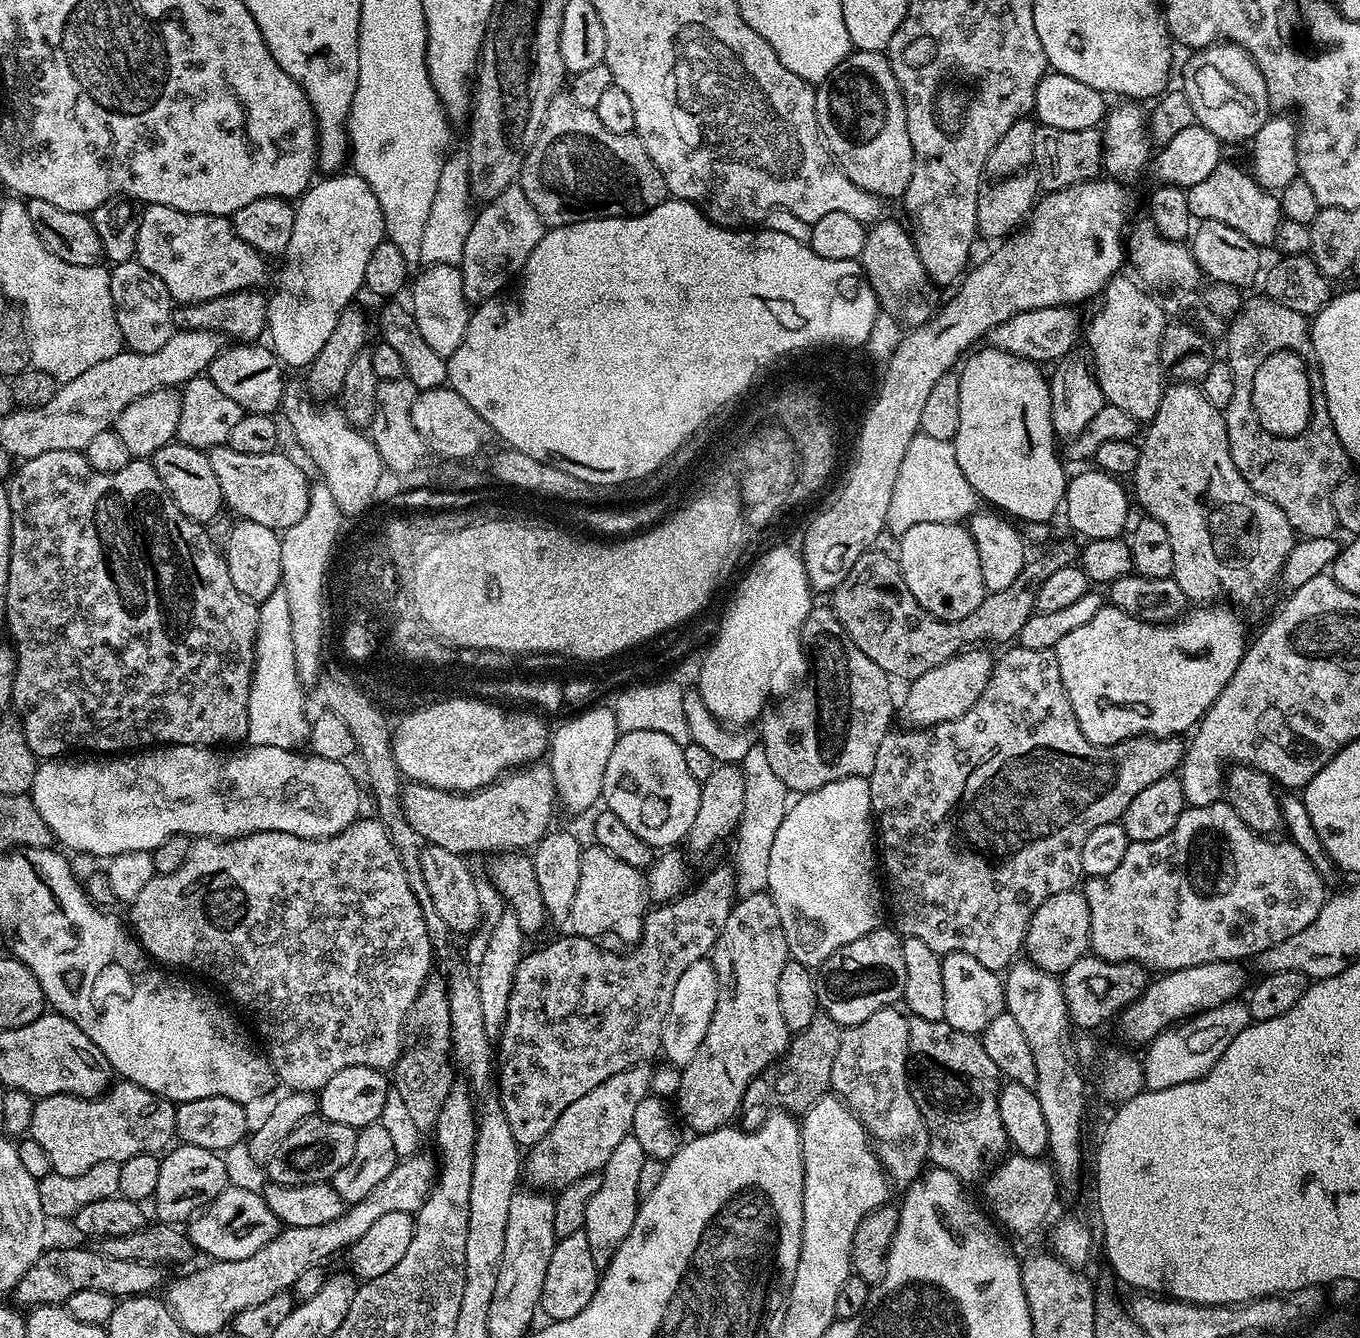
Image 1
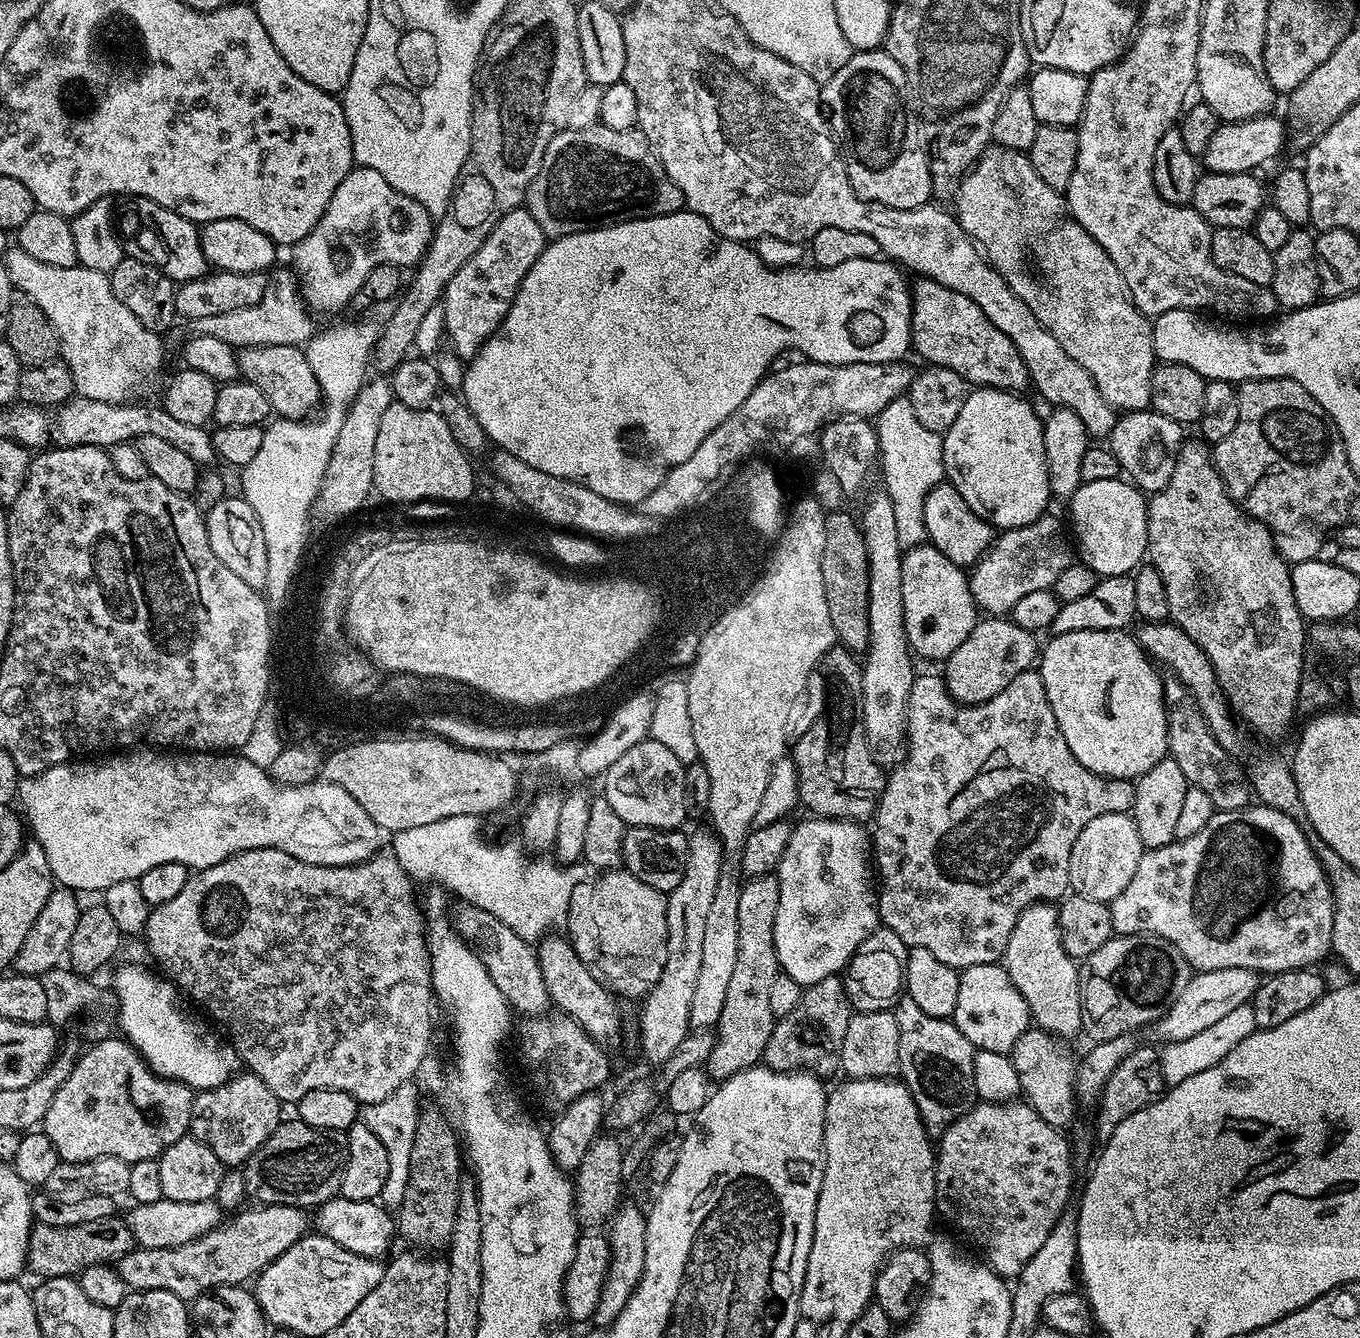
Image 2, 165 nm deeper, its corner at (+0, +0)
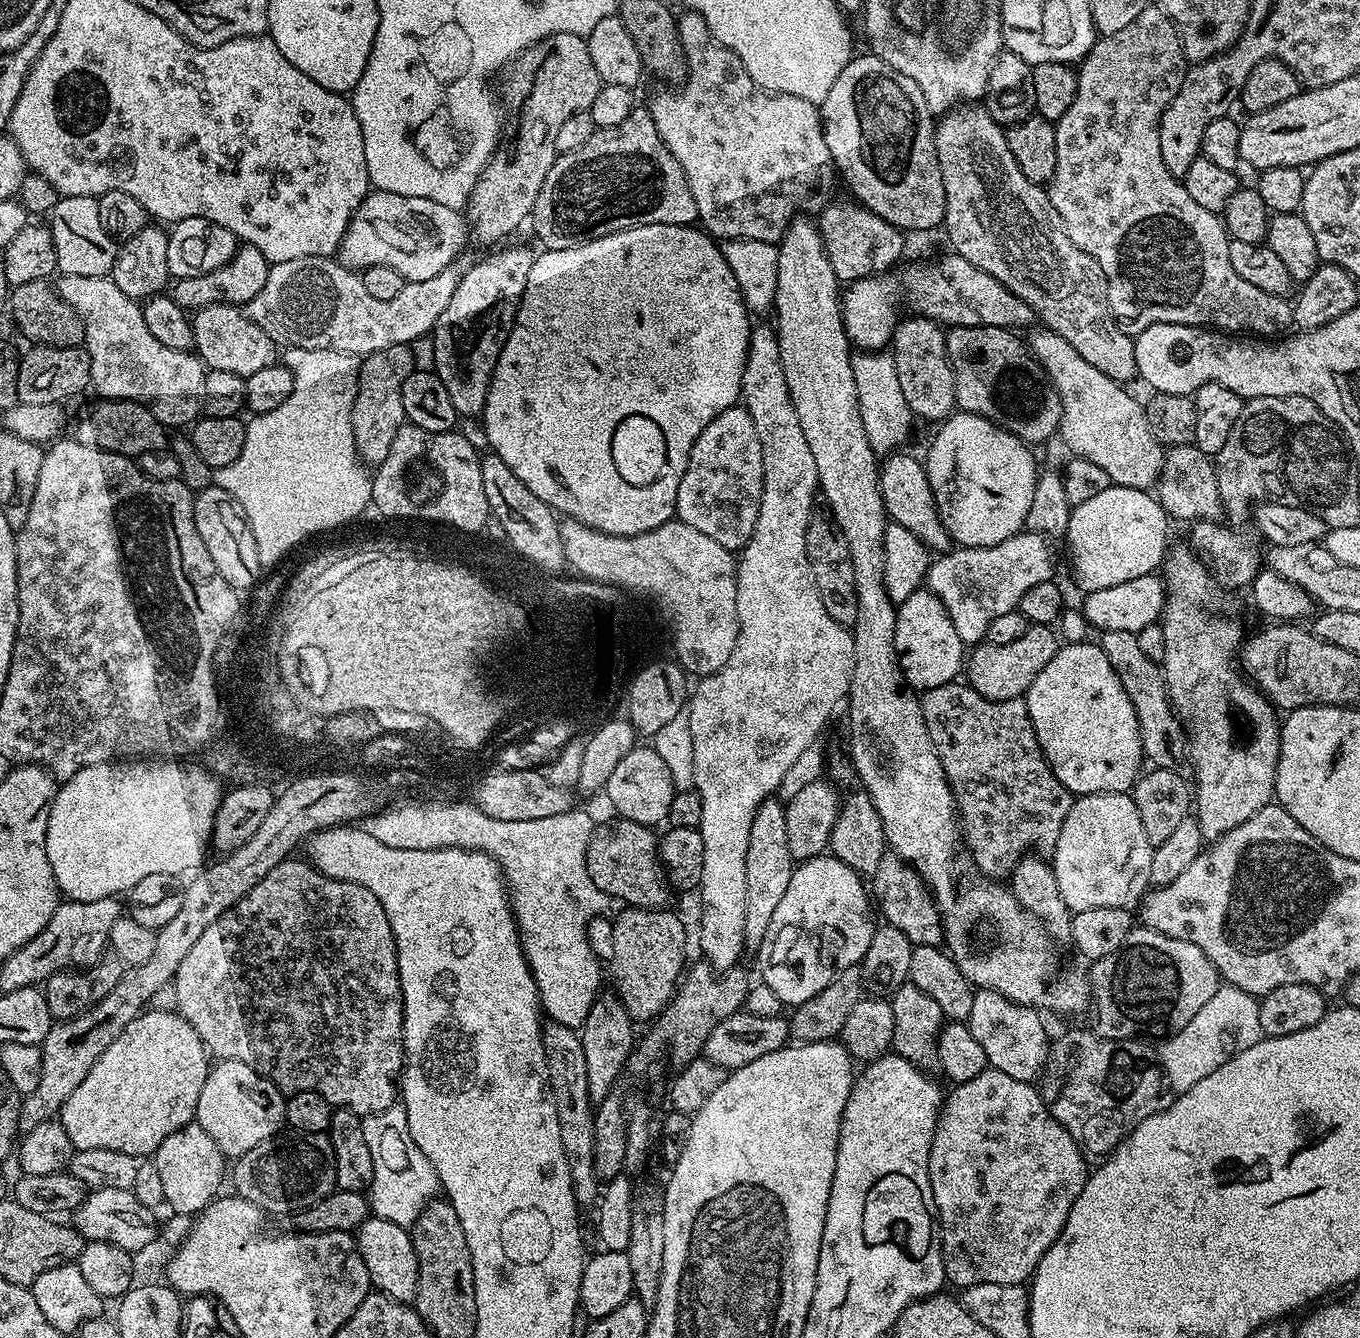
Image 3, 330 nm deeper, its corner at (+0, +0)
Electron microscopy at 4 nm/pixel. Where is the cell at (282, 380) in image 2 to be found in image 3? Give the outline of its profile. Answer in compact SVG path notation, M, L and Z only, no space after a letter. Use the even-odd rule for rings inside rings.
M211 304L195 309L191 317L194 352L211 370L226 370L247 378L266 366L277 363L278 345L235 304Z

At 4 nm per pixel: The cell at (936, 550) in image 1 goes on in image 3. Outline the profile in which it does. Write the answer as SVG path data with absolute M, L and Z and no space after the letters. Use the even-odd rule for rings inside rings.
M927 590L910 594L897 607L894 646L905 684L920 694L934 690L934 686L953 683L966 664L966 645L958 638L946 606Z

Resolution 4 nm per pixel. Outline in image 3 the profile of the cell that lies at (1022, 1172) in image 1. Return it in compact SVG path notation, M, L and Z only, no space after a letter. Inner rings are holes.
M991 1066L985 1068L978 1078L970 1078L970 1082L962 1082L951 1089L953 1092L943 1097L940 1116L936 1120L934 1138L930 1146L930 1158L928 1159L928 1173L930 1174L930 1190L934 1194L934 1206L936 1218L940 1229L940 1252L944 1256L944 1275L947 1283L957 1284L960 1290L978 1286L979 1283L1006 1283L1024 1284L1031 1281L1038 1262L1054 1246L1058 1234L1062 1234L1062 1226L1070 1218L1070 1210L1082 1194L1082 1186L1086 1186L1090 1175L1090 1164L1086 1154L1070 1138L1070 1134L1050 1114L1050 1110L1044 1104L1040 1096L1040 1089L1035 1083L1018 1078L1010 1078L1010 1074L1002 1074L1002 1070Z

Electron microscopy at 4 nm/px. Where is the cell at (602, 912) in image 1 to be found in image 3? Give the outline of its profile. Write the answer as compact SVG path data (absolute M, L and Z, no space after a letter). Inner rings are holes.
M629 907L612 928L612 980L633 1021L651 1022L672 1001L672 995L685 971L684 951L688 948L688 932L684 924L664 908Z

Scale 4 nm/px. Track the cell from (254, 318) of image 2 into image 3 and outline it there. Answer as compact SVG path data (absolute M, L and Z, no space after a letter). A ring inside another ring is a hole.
M462 254L450 266L446 266L446 270L442 270L442 274L434 274L434 278L430 278L426 282L408 282L405 283L403 290L398 294L398 298L390 298L390 302L382 302L382 298L374 298L366 290L366 286L362 286L362 275L359 271L351 272L344 264L339 264L339 259L330 256L311 256L310 258L294 258L291 262L278 262L271 265L266 278L266 286L262 286L262 290L257 296L246 305L246 314L254 322L254 326L262 326L262 330L266 330L266 334L278 346L284 348L309 348L310 350L326 350L333 348L339 352L348 352L351 356L363 358L374 354L378 350L386 350L386 346L398 346L399 344L411 345L412 340L416 340L419 336L427 337L432 329L436 327L438 318L442 318L442 310L446 310L446 305L450 303L450 298L454 295L454 290L458 290L458 282L462 282L462 278L468 270L473 266L473 257L468 254Z

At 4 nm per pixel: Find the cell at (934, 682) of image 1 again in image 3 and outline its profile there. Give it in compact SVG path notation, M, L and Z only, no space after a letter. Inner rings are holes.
M1033 624L1018 638L1006 646L981 642L971 649L966 660L966 680L982 698L987 700L1019 700L1028 687L1042 674L1046 662L1054 658L1058 647L1058 636L1049 625ZM1053 632L1053 633L1052 633ZM1057 640L1057 641L1056 641ZM968 672L968 676L967 676Z

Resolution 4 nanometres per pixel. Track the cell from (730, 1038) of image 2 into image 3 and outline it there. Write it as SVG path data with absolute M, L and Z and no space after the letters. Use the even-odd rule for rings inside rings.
M769 798L758 806L754 814L754 822L750 822L750 846L746 846L746 930L744 931L744 947L748 950L759 950L766 934L770 930L770 921L774 919L774 910L782 902L786 890L790 887L790 878L794 861L790 842L786 834L786 810L779 799Z

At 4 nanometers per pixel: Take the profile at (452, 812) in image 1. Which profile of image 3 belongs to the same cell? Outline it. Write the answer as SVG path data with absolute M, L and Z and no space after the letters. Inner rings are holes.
M612 818L609 824L598 828L600 860L589 859L590 878L598 890L605 892L613 901L621 900L624 906L633 908L664 908L667 905L670 885L660 864L658 836L649 825Z

